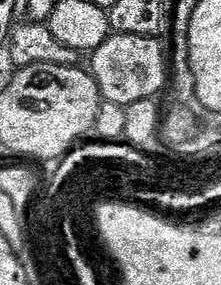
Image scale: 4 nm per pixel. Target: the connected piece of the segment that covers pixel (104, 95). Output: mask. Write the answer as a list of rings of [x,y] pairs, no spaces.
[[[109,35],[108,40],[91,52],[90,74],[95,79],[103,102],[129,107],[134,101],[156,99],[164,82],[170,79],[170,59],[159,39],[141,35]]]

